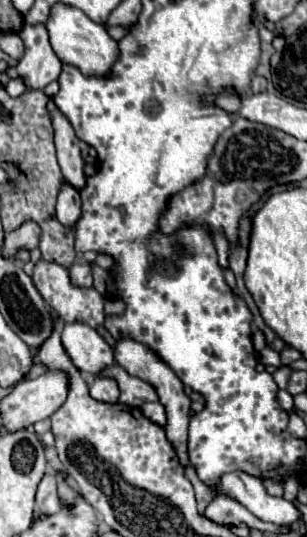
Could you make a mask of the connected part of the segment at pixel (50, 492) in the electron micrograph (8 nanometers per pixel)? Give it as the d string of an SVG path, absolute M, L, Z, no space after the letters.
M48 471L40 485L38 485L38 493L36 493L36 507L40 513L46 513L46 515L52 515L56 513L56 509L60 509L60 501L56 497L56 485L58 485L58 477Z

